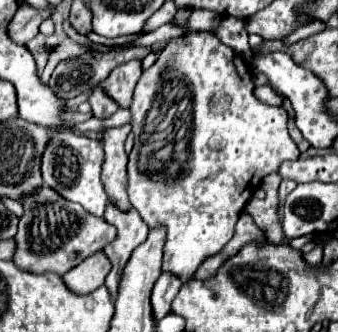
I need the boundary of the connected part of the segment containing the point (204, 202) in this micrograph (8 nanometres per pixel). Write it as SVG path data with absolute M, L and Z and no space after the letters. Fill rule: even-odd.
M191 32L183 34L179 38L173 38L163 52L159 54L157 62L143 72L141 80L137 82L131 114L133 114L133 132L135 132L135 146L129 154L129 202L139 212L139 216L147 222L149 228L165 228L167 238L163 246L163 264L161 272L169 272L177 276L183 284L191 282L195 278L197 268L203 260L209 256L215 256L223 250L223 246L233 238L235 224L243 212L243 206L253 196L253 192L259 188L261 178L279 170L281 162L285 160L297 160L299 148L291 140L287 132L287 112L281 106L269 106L255 98L253 94L253 76L251 70L237 60L237 54L233 48L219 42L217 36L207 32ZM179 80L181 86L187 88L185 98L191 98L191 140L189 140L189 156L187 166L175 174L175 178L155 178L155 174L147 174L143 166L139 166L139 150L143 146L141 134L145 126L145 116L155 100L155 96L161 92L165 82Z

